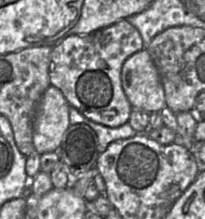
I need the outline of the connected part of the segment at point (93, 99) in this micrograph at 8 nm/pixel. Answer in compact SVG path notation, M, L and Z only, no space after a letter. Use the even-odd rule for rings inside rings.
M120 20L91 34L69 35L52 47L50 85L58 88L69 105L89 120L119 127L129 121L132 110L122 88L122 65L128 57L142 49L139 31L127 20Z

